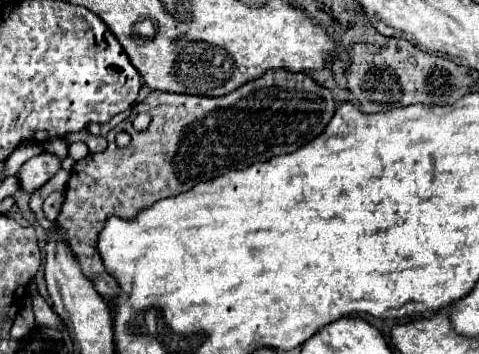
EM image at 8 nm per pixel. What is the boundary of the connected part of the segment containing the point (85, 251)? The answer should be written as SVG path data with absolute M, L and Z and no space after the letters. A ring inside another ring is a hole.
M270 69L262 77L240 85L236 91L222 95L222 97L202 97L202 95L178 95L178 93L164 93L164 91L152 91L144 101L140 101L134 109L134 113L114 127L108 133L108 147L102 153L88 155L86 159L76 161L68 187L66 187L66 201L62 205L62 211L56 219L58 227L68 233L70 245L76 251L82 273L88 279L96 279L98 275L106 273L106 265L98 253L98 235L104 229L104 223L108 217L120 217L126 221L132 221L142 209L154 205L158 199L180 195L188 189L192 189L196 183L212 181L220 177L226 171L232 169L246 169L252 163L268 161L282 153L294 153L296 149L304 147L312 139L316 139L330 119L334 117L336 101L332 97L332 91L318 85L308 77L306 73L292 73L288 69ZM138 113L148 113L152 117L148 129L136 131L132 121ZM118 131L132 133L132 143L126 149L116 147L114 135Z

